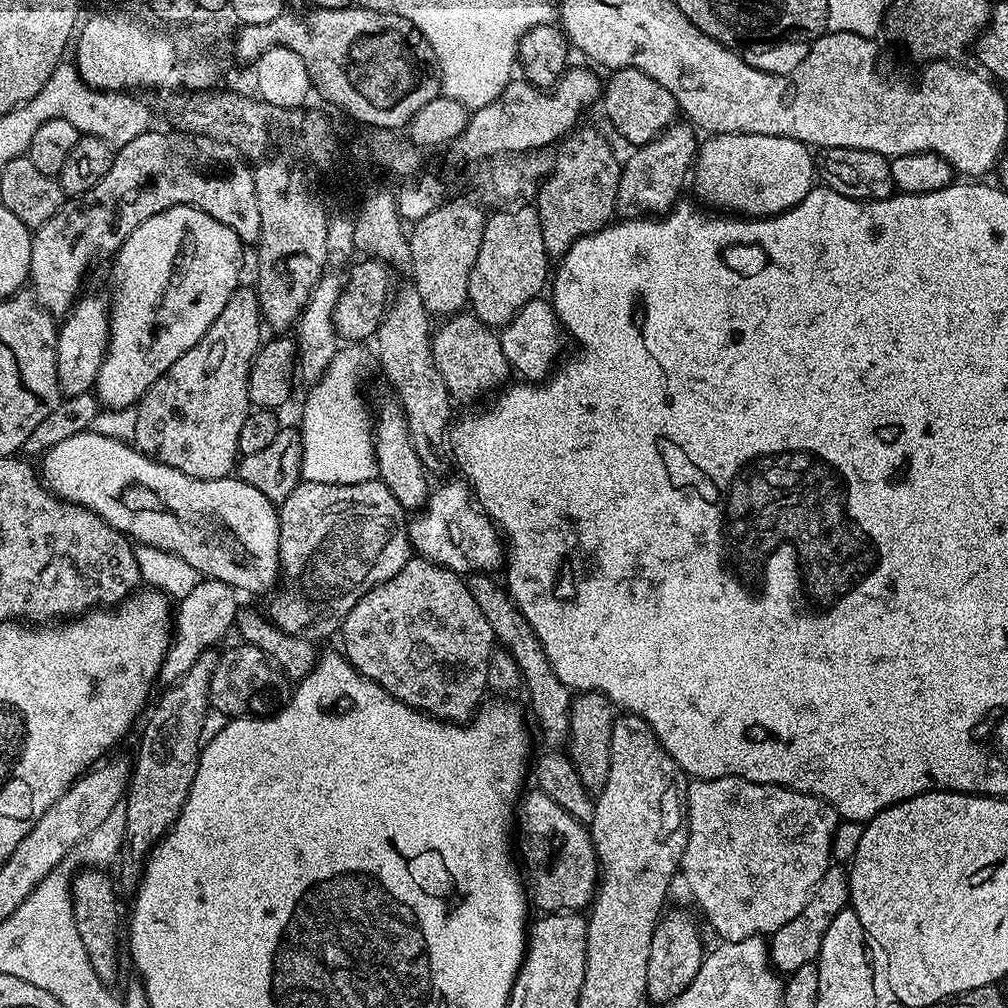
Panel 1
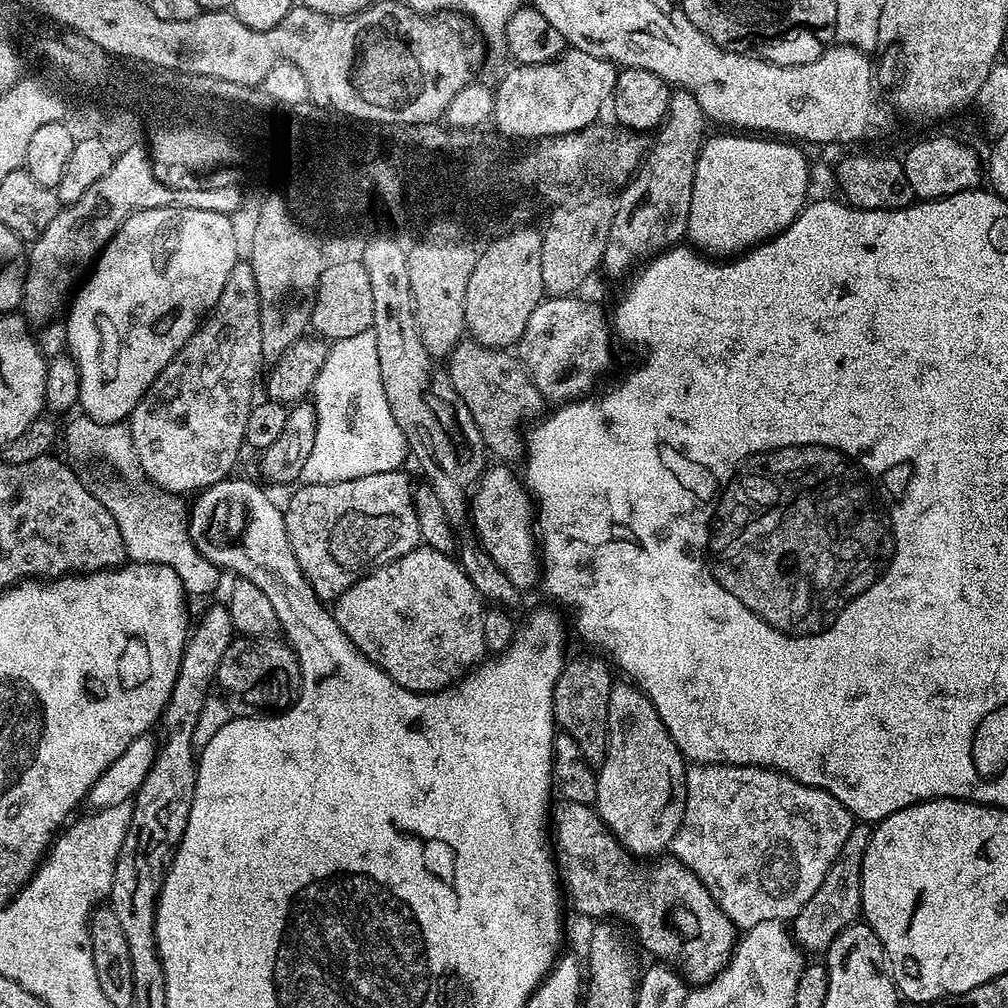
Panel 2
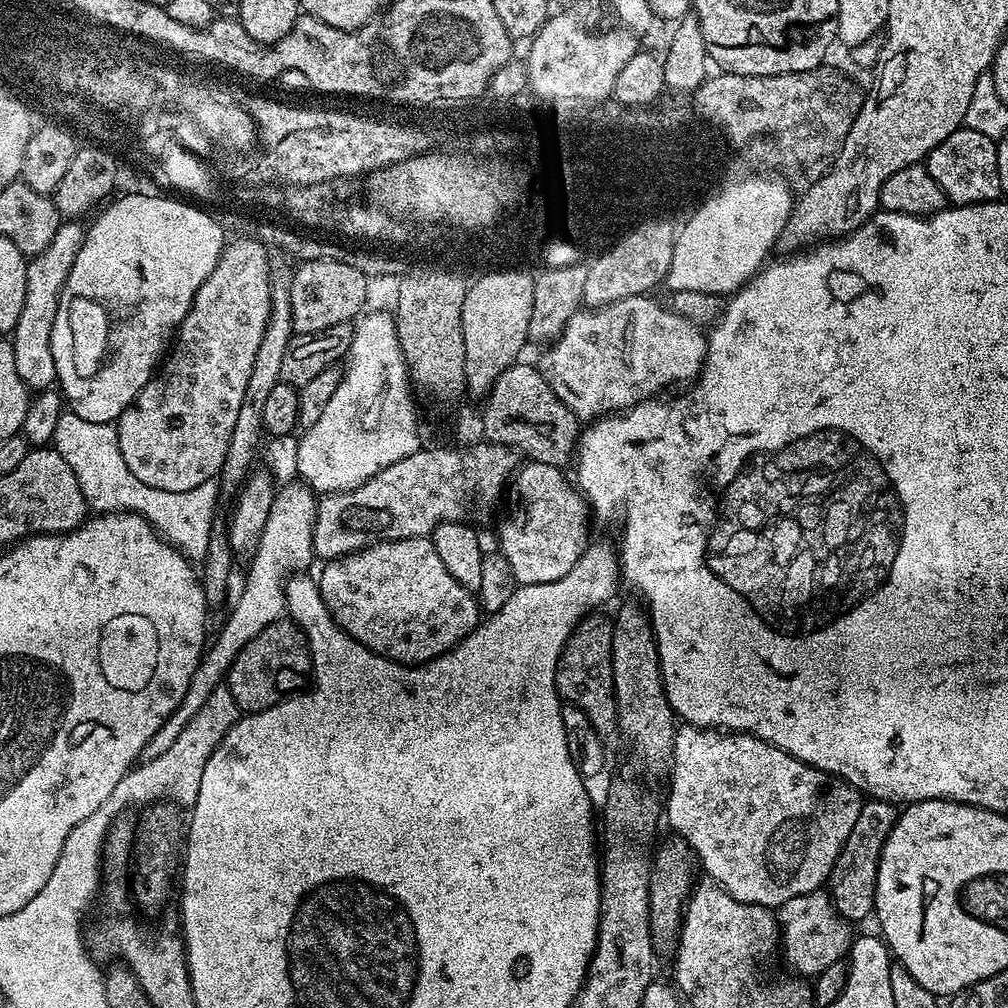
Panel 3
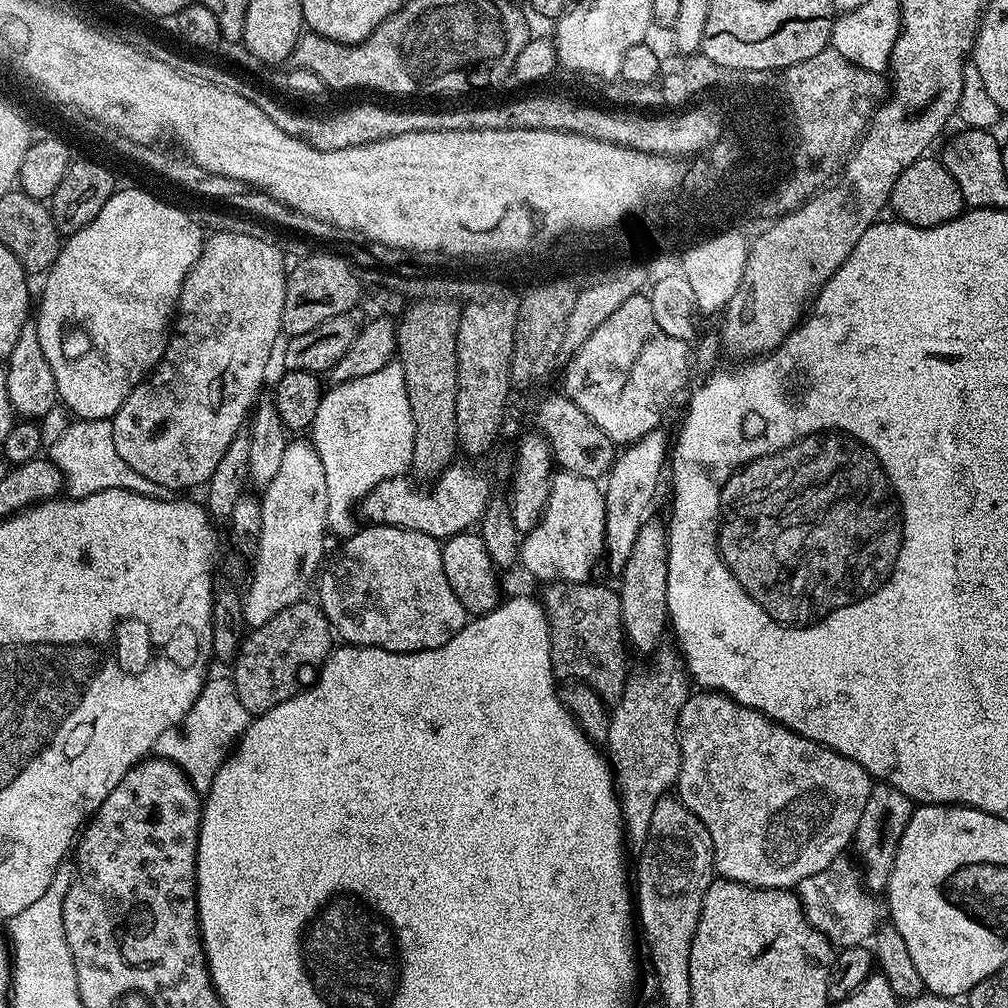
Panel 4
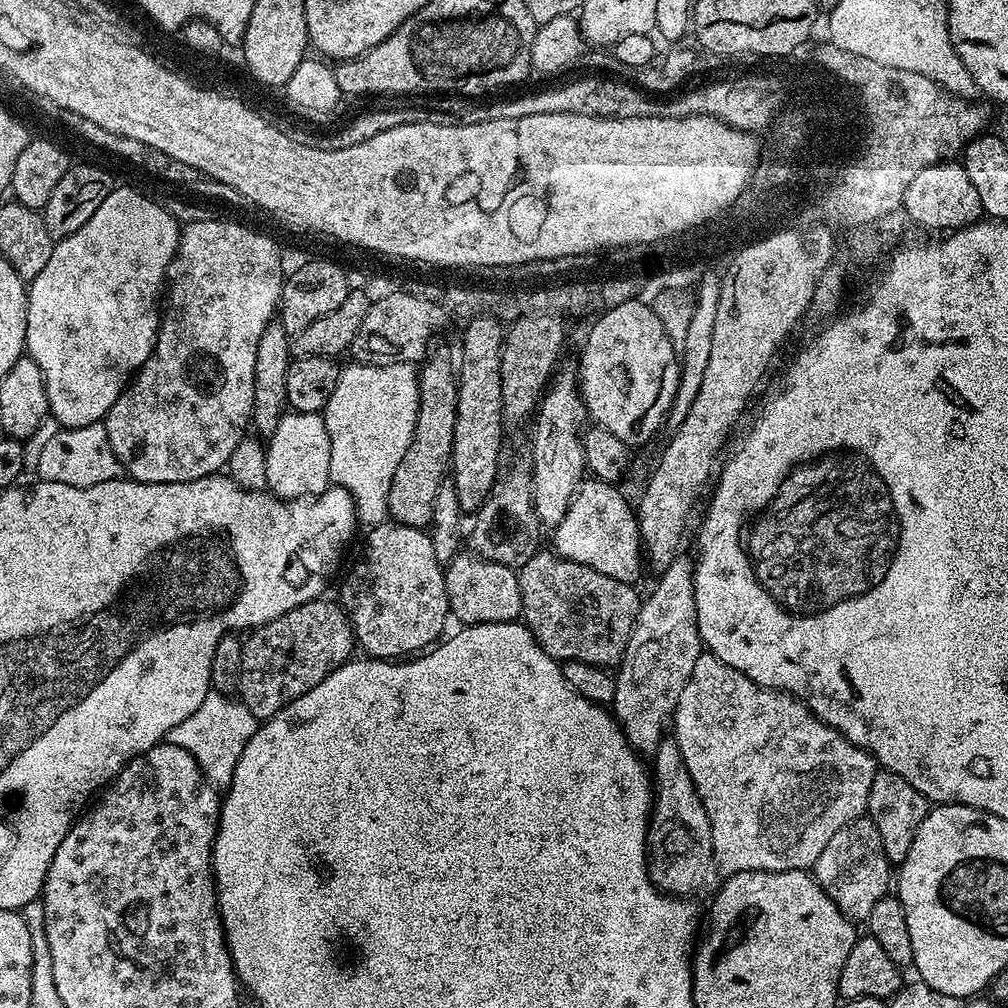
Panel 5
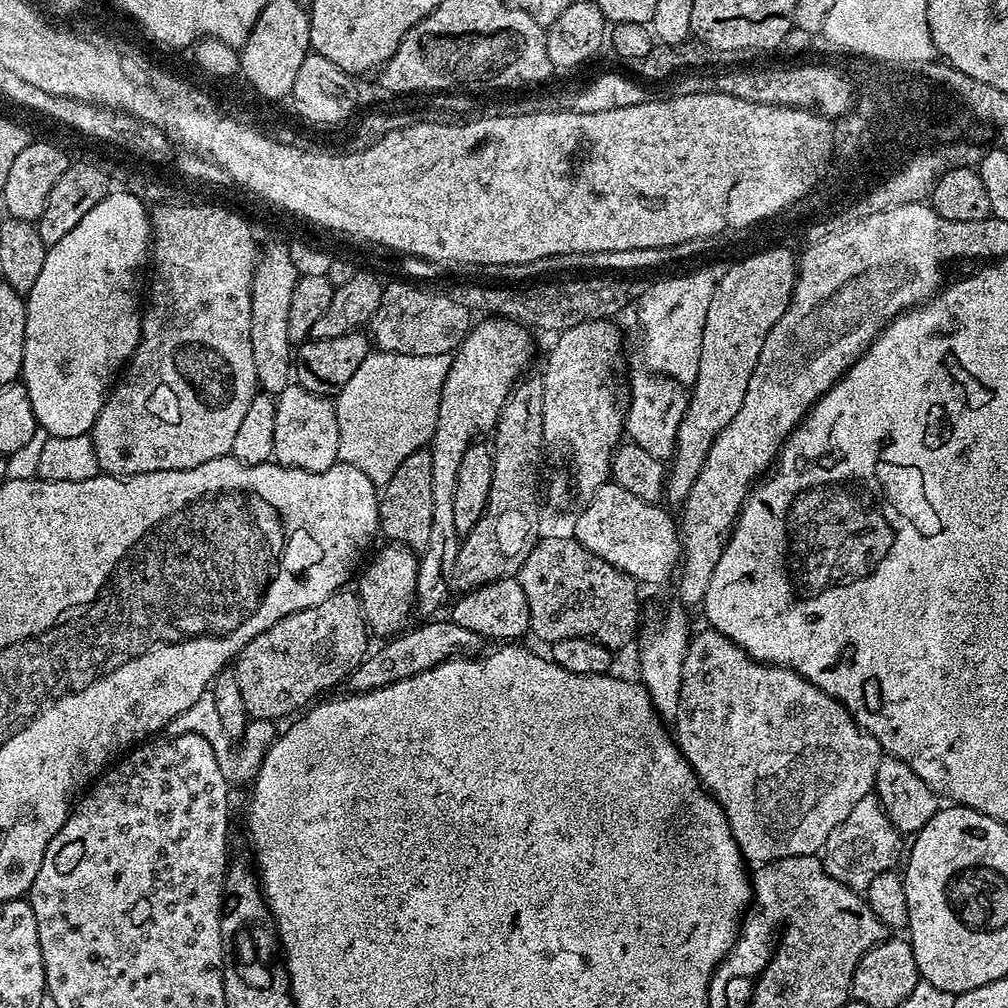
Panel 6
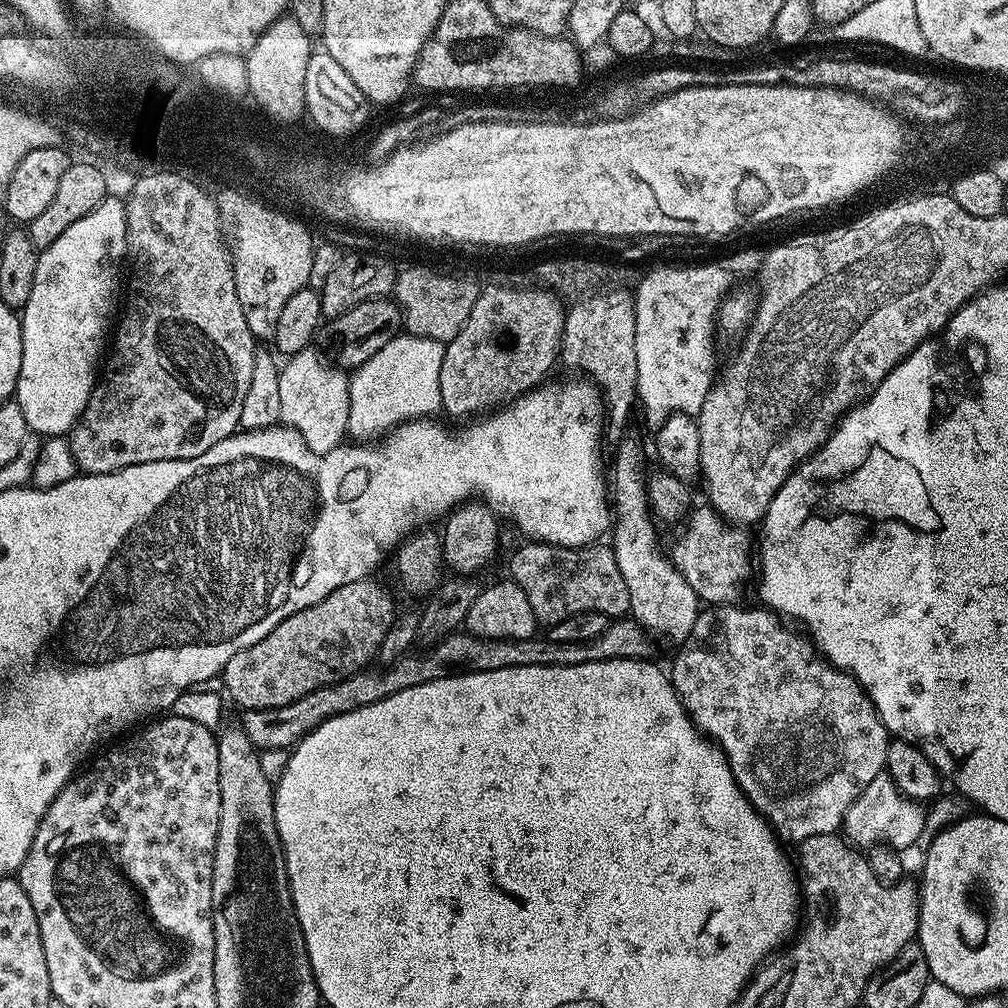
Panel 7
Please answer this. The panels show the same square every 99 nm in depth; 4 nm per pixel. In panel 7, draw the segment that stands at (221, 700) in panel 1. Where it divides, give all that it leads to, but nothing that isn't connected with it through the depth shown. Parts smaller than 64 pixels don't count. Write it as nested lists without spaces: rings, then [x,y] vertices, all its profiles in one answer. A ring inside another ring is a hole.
[[[376,578],[346,582],[346,586],[338,586],[322,602],[314,606],[306,606],[306,610],[298,610],[298,614],[290,614],[266,638],[254,642],[254,646],[243,648],[230,662],[226,662],[222,673],[224,688],[232,695],[236,704],[241,704],[241,709],[249,708],[277,708],[298,702],[306,694],[319,688],[330,686],[339,680],[350,678],[356,672],[363,672],[373,663],[372,660],[384,647],[384,639],[393,624],[398,619],[396,604],[392,596],[376,581]]]

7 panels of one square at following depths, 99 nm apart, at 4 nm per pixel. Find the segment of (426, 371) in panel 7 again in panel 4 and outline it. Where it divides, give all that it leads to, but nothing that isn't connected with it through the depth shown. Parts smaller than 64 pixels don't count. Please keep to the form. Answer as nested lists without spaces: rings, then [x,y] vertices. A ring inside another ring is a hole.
[[[398,362],[374,370],[374,374],[360,375],[356,380],[329,387],[320,397],[318,414],[310,429],[310,443],[321,459],[326,476],[329,498],[327,531],[339,538],[353,536],[358,530],[354,509],[374,486],[395,476],[404,476],[411,469],[414,454],[414,418],[410,414],[410,398],[406,394],[406,378]]]

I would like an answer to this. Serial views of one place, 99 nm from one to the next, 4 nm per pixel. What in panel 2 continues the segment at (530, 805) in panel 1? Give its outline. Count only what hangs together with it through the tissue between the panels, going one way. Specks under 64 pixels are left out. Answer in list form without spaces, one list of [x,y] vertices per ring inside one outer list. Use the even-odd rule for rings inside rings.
[[[564,800],[564,801],[563,801],[563,802],[560,802],[560,805],[558,805],[558,804],[559,804],[559,803],[557,803],[557,804],[556,804],[556,805],[555,805],[555,807],[553,807],[553,808],[552,808],[552,809],[551,809],[551,812],[550,812],[550,820],[551,820],[551,823],[552,823],[552,824],[553,824],[553,825],[554,825],[554,859],[555,859],[555,861],[556,861],[556,867],[557,867],[557,869],[558,869],[558,876],[559,876],[559,879],[560,879],[560,880],[561,880],[561,881],[562,881],[562,888],[563,888],[563,891],[564,891],[564,892],[565,892],[565,893],[566,893],[566,896],[567,896],[567,899],[568,899],[568,896],[569,896],[569,898],[570,898],[570,899],[572,899],[572,908],[573,908],[573,910],[574,910],[574,911],[576,911],[576,912],[581,912],[581,914],[582,914],[582,915],[584,915],[584,916],[600,916],[600,917],[596,917],[596,918],[604,918],[604,917],[607,917],[607,916],[604,916],[604,915],[606,915],[606,914],[607,914],[607,912],[621,912],[621,914],[622,914],[622,915],[624,915],[624,916],[640,916],[640,917],[638,917],[638,918],[637,918],[637,920],[636,920],[636,928],[637,928],[637,930],[638,930],[638,931],[640,931],[640,932],[644,932],[644,944],[645,944],[645,946],[646,946],[646,947],[648,947],[648,948],[649,948],[649,950],[650,950],[650,951],[652,951],[652,952],[653,952],[653,954],[654,954],[654,955],[656,955],[656,956],[653,956],[653,957],[656,957],[656,958],[672,958],[672,957],[668,957],[668,956],[680,956],[680,964],[681,964],[681,965],[680,965],[680,964],[679,964],[679,967],[680,967],[680,968],[681,968],[681,969],[682,969],[682,975],[683,975],[683,977],[684,977],[684,979],[685,979],[685,981],[687,981],[687,983],[688,983],[688,984],[689,984],[689,985],[692,985],[692,986],[699,986],[699,985],[702,985],[702,984],[707,984],[707,983],[708,983],[708,981],[709,981],[709,980],[712,980],[712,979],[713,979],[713,978],[715,978],[715,976],[716,976],[716,975],[717,975],[717,974],[718,974],[718,973],[719,973],[719,972],[720,972],[720,971],[721,971],[721,970],[722,970],[722,969],[723,969],[723,968],[724,968],[724,967],[725,967],[725,966],[726,966],[726,965],[728,965],[728,960],[729,960],[729,958],[731,958],[731,957],[732,957],[732,953],[733,953],[733,951],[734,951],[734,949],[735,949],[735,947],[736,947],[736,945],[737,945],[737,943],[738,943],[738,929],[737,929],[737,927],[736,927],[736,925],[735,925],[735,924],[733,924],[733,922],[732,922],[732,920],[731,920],[731,919],[730,919],[730,918],[728,918],[728,917],[727,917],[727,916],[726,916],[726,914],[725,914],[725,913],[724,913],[724,912],[723,912],[723,911],[722,911],[722,909],[721,909],[721,908],[720,908],[720,907],[719,907],[719,906],[718,906],[718,902],[717,902],[717,901],[716,901],[716,899],[715,899],[715,898],[713,898],[713,897],[712,897],[712,895],[711,895],[711,894],[710,894],[710,890],[706,890],[706,886],[705,886],[705,885],[704,885],[704,884],[703,884],[703,883],[702,883],[702,881],[701,881],[701,880],[699,880],[699,879],[698,879],[698,877],[697,877],[697,876],[695,876],[695,874],[694,874],[694,873],[693,873],[693,872],[692,872],[692,871],[690,871],[690,870],[689,870],[689,869],[688,869],[688,867],[687,867],[687,866],[686,866],[686,865],[685,865],[685,864],[683,864],[683,862],[681,862],[681,860],[678,860],[678,859],[675,859],[675,858],[660,858],[660,859],[657,859],[657,860],[656,860],[656,861],[655,861],[655,862],[648,862],[648,863],[645,863],[645,864],[648,864],[648,865],[646,865],[646,866],[645,866],[645,868],[640,868],[640,864],[641,864],[641,861],[640,861],[640,860],[639,860],[639,859],[637,859],[637,857],[635,857],[635,856],[633,856],[633,855],[632,855],[632,853],[630,853],[630,852],[627,852],[627,850],[626,850],[626,849],[624,849],[624,847],[623,847],[623,846],[621,846],[621,844],[619,844],[619,843],[618,843],[618,841],[616,841],[616,837],[615,837],[615,836],[613,836],[613,835],[612,835],[612,833],[611,833],[611,832],[609,832],[609,831],[608,831],[608,829],[607,829],[607,828],[605,828],[605,827],[604,827],[604,823],[603,823],[603,822],[602,822],[602,818],[601,818],[601,817],[600,817],[600,815],[598,815],[598,813],[596,813],[596,809],[595,809],[595,807],[593,807],[593,805],[591,805],[591,804],[579,804],[579,803],[578,803],[578,802],[570,802],[570,801],[569,801],[569,800]],[[668,911],[672,911],[672,912],[677,912],[677,914],[678,914],[678,915],[680,915],[680,917],[678,917],[678,918],[677,918],[677,920],[676,920],[676,921],[674,921],[674,922],[673,922],[673,924],[668,924],[668,925],[666,925],[666,926],[665,926],[665,928],[664,928],[664,920],[663,920],[663,918],[662,918],[662,917],[660,917],[660,916],[659,916],[659,912],[668,912]]]

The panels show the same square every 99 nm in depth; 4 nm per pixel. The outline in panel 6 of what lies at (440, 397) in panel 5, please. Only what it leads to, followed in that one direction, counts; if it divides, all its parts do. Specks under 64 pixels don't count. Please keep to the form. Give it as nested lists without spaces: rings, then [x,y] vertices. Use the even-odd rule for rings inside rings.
[[[421,450],[410,454],[394,470],[388,484],[383,485],[380,496],[380,527],[385,541],[423,553],[426,542],[430,542],[430,521],[434,498],[432,497],[432,453]]]

